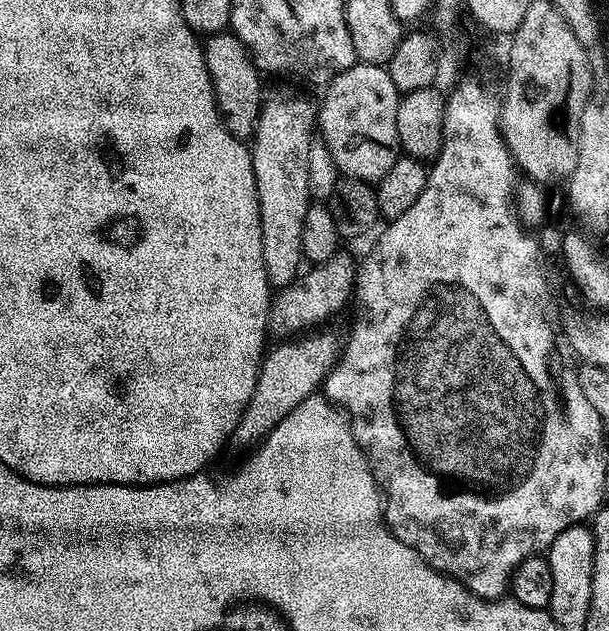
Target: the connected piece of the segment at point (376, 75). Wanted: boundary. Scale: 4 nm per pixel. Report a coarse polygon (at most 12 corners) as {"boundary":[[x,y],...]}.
{"boundary":[[358,61],[329,81],[319,136],[346,178],[376,184],[401,150],[399,91]]}

